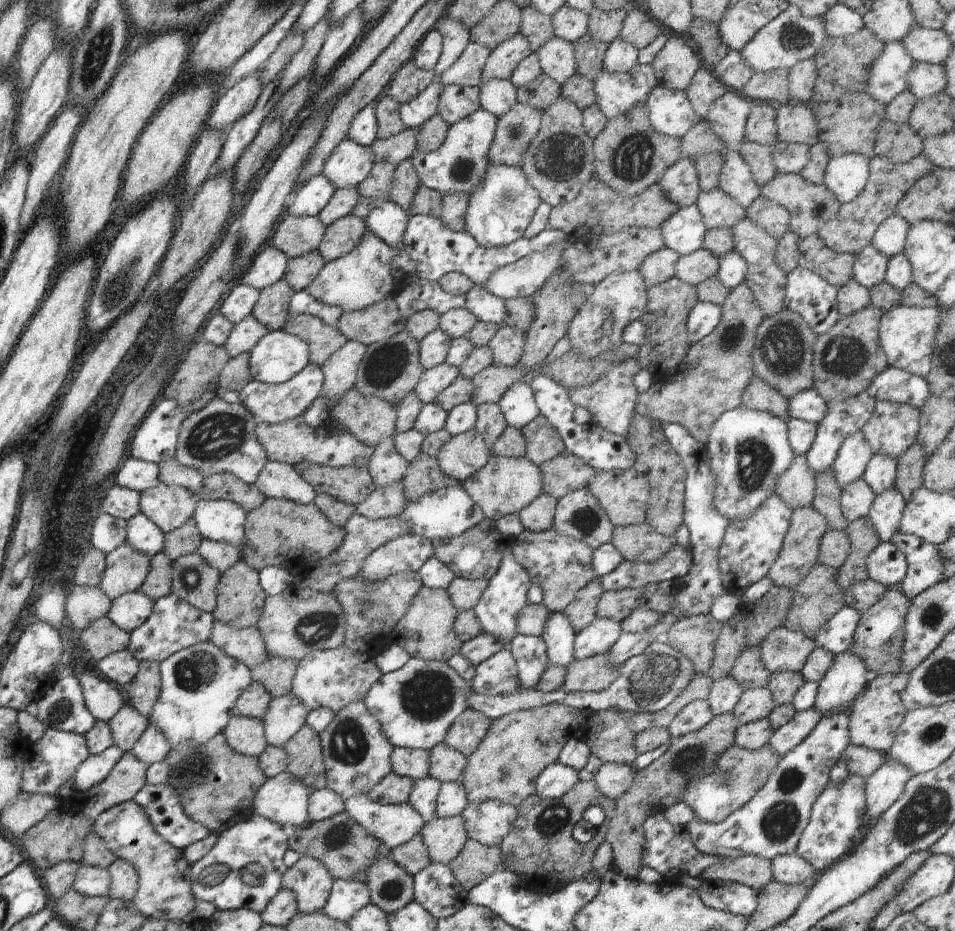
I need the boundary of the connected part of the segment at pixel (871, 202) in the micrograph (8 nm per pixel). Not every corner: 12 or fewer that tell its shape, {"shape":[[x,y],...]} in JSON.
{"shape":[[871,157],[864,190],[817,235],[837,253],[872,244],[910,187],[935,166]]}

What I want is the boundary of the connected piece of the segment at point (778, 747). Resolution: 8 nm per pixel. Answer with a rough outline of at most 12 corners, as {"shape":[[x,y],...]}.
{"shape":[[816,707],[795,711],[769,743],[782,758],[814,730]]}

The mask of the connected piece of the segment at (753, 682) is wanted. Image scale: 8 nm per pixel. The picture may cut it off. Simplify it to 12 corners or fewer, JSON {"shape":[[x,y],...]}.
{"shape":[[747,647],[730,676],[744,689],[766,688],[771,672],[760,647]]}

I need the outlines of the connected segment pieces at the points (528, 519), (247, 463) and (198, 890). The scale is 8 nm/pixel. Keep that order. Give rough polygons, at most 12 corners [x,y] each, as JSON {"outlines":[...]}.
{"outlines":[[[538,498],[517,512],[534,532],[552,529],[557,499]],[[220,394],[190,413],[176,460],[254,485],[268,460],[256,417]],[[261,817],[224,829],[190,866],[193,896],[261,913],[289,837]]]}

